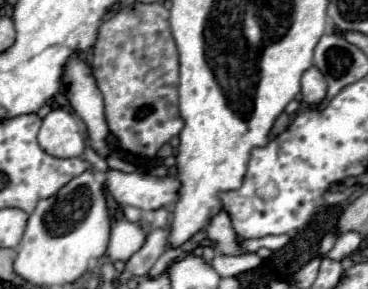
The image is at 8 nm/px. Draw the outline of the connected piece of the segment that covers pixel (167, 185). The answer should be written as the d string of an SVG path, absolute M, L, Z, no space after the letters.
M109 170L105 174L105 188L123 206L129 204L141 210L157 210L171 206L177 200L179 182L171 176L153 178L139 176L137 172L123 174L119 170Z

